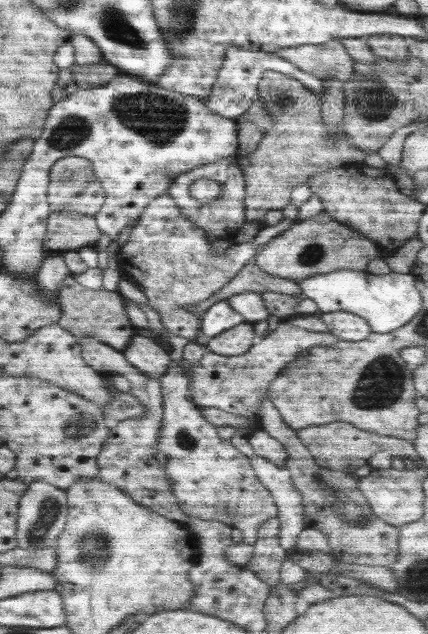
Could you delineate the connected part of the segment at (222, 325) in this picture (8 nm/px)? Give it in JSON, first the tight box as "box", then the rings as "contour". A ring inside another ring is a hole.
{"box":[201,299,246,338],"contour":[[[218,299],[201,316],[201,326],[205,338],[212,338],[246,322],[245,318],[230,305],[229,299]]]}

